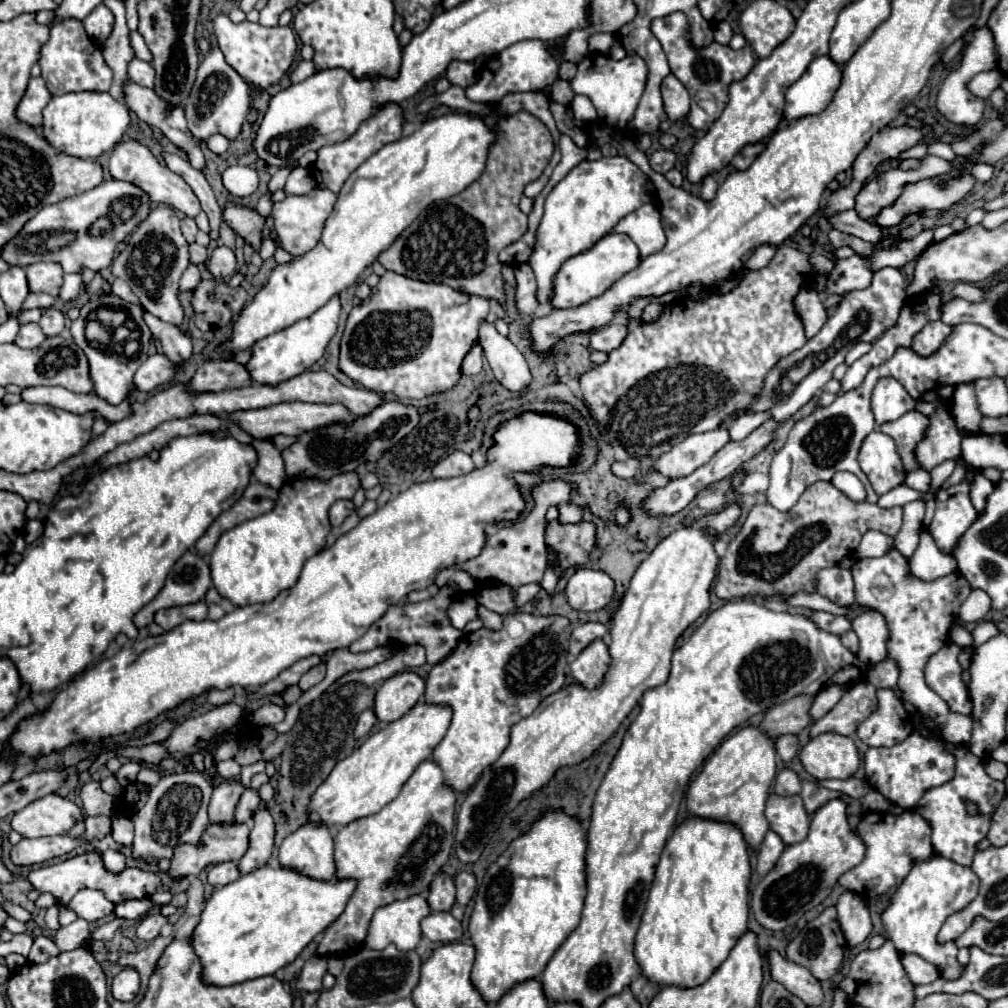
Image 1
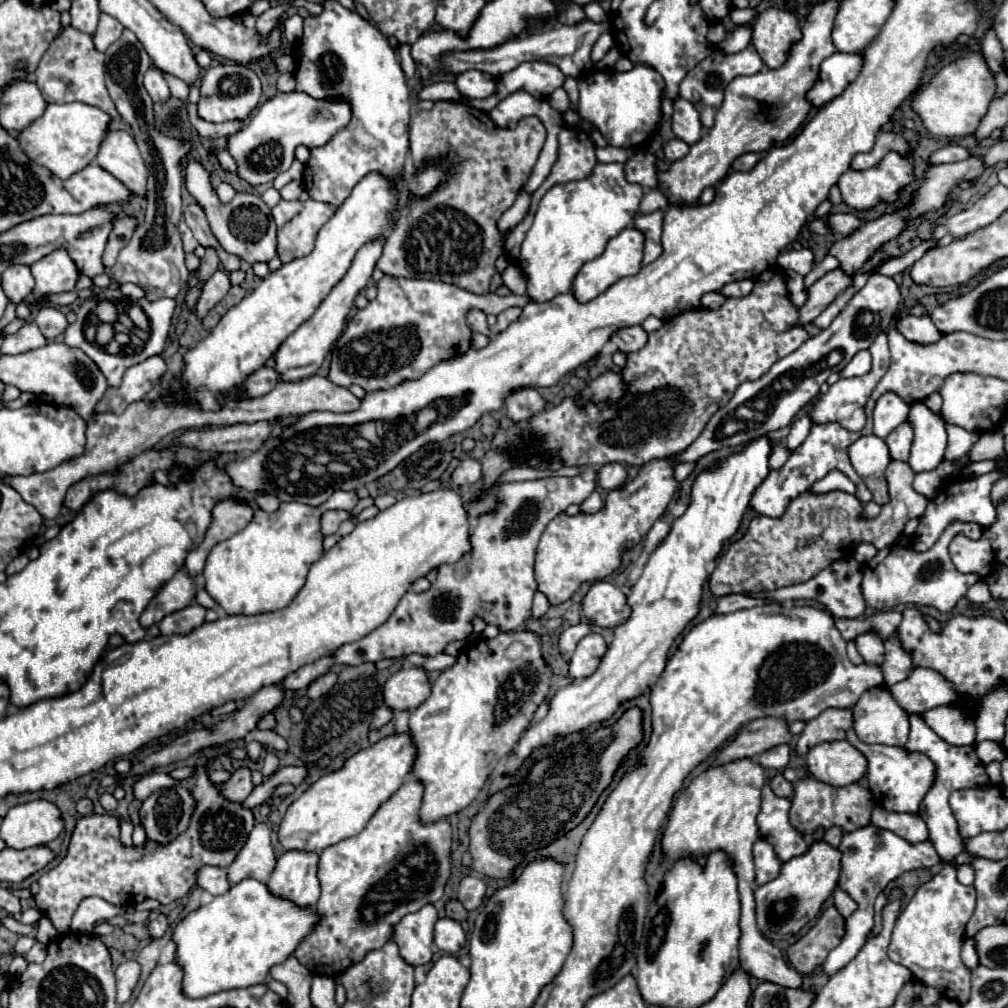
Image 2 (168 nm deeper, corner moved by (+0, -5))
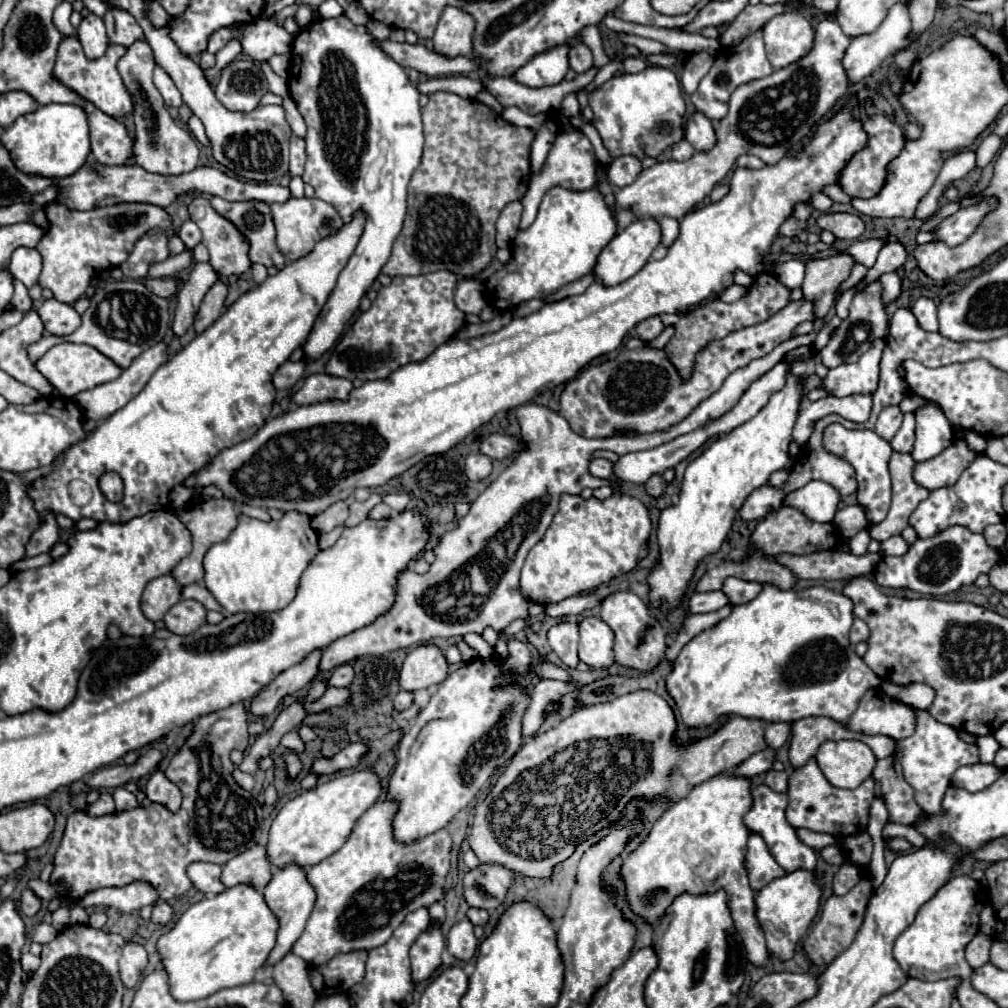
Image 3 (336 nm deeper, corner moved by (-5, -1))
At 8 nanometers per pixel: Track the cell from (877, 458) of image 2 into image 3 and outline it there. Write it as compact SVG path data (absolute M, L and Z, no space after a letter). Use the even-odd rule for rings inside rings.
M829 425L825 429L823 445L829 453L843 457L845 461L849 461L855 467L857 481L859 481L857 503L867 509L869 523L883 521L883 517L887 515L889 503L891 503L891 477L889 477L889 469L887 469L887 461L893 453L891 445L883 437L879 437L875 431L869 431L869 429L851 431L851 429L845 429L841 425Z

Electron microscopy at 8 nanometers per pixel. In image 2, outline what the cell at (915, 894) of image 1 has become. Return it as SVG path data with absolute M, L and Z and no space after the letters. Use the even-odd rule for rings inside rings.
M946 865L940 873L934 875L928 883L924 883L910 903L902 909L888 947L888 955L894 963L910 969L910 973L930 985L946 999L966 1003L970 997L970 969L960 961L960 949L966 939L966 923L972 917L976 907L976 891L974 887L966 887L956 879L956 867Z

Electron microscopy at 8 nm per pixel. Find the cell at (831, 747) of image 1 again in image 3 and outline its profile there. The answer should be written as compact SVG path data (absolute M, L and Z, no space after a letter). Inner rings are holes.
M825 741L815 755L827 781L841 789L855 789L871 777L877 757L861 741Z

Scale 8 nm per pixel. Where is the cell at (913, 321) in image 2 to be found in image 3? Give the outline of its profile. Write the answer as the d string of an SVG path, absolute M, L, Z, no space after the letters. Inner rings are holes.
M921 297L913 303L911 307L911 313L915 315L919 327L923 331L939 331L939 321L937 321L937 305L933 303L933 299L927 299L927 297Z

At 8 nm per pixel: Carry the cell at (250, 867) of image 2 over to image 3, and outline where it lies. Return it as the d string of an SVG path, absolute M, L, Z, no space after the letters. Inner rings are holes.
M253 845L251 849L243 851L241 855L233 857L223 865L221 881L225 887L233 887L239 883L251 883L259 891L265 889L265 885L271 881L273 865L267 857L265 845Z

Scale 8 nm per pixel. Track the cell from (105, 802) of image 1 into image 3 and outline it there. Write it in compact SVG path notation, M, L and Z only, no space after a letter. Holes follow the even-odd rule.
M117 787L117 789L113 791L113 799L115 799L117 811L127 811L127 809L135 809L135 807L137 807L135 795L129 793L125 787Z

